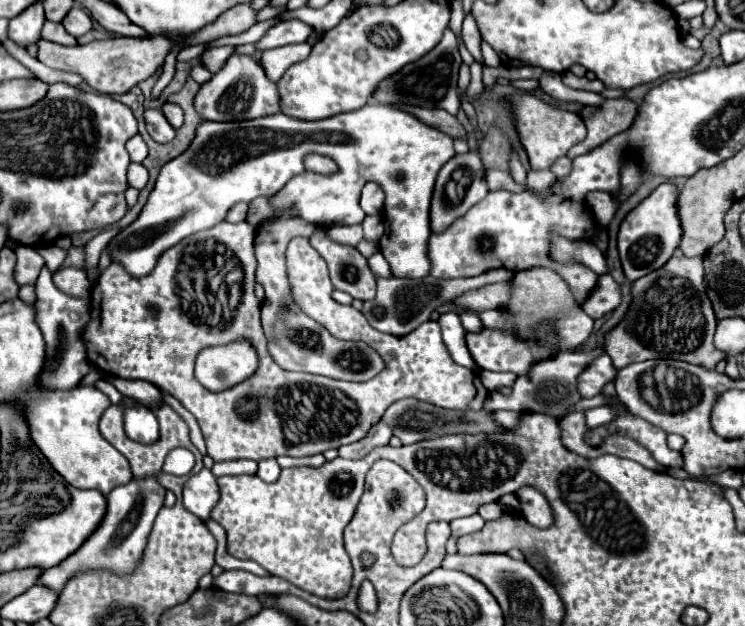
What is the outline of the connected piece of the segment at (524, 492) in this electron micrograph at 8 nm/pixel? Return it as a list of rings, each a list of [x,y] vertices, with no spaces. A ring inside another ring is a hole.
[[[525,486],[515,494],[520,502],[521,514],[529,523],[540,529],[550,527],[554,523],[554,513],[548,505],[548,499],[536,487]]]

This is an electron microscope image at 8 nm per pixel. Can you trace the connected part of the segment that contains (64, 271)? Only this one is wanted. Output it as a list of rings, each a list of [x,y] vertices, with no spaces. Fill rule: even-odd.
[[[62,267],[60,271],[56,271],[54,285],[62,293],[68,293],[70,297],[90,297],[90,289],[92,289],[92,283],[88,281],[86,271],[74,269],[74,267]]]

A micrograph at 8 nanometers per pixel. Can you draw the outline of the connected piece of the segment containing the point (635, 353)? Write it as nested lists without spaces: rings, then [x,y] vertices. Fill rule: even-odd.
[[[672,255],[662,269],[656,269],[646,277],[634,281],[630,293],[632,293],[632,303],[624,319],[604,335],[604,351],[610,355],[612,365],[616,369],[626,367],[634,361],[646,361],[646,359],[680,359],[686,363],[700,365],[704,369],[716,369],[716,363],[724,359],[724,355],[714,347],[716,317],[712,311],[712,303],[706,295],[702,257]]]

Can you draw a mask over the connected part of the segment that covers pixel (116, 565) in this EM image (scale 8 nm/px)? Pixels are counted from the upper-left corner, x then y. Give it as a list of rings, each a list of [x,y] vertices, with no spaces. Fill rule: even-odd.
[[[140,479],[140,481],[130,481],[126,485],[116,487],[106,495],[108,501],[108,513],[104,515],[104,521],[100,521],[100,529],[84,541],[84,545],[72,553],[72,557],[66,557],[60,565],[46,569],[40,575],[40,585],[50,587],[54,593],[60,593],[72,573],[82,573],[88,569],[104,569],[116,575],[128,575],[134,573],[136,567],[140,565],[140,557],[144,555],[148,535],[152,531],[152,523],[164,503],[164,487],[156,483],[156,479]]]

